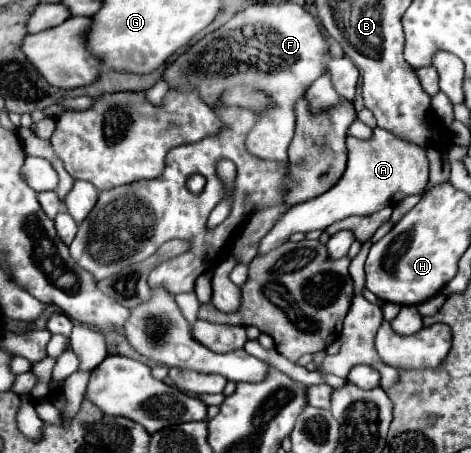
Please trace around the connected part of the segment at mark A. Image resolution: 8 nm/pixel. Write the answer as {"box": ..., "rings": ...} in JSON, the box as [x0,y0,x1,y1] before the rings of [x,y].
{"box":[260,127,428,255],"rings":[[[376,127],[372,137],[366,141],[348,137],[346,147],[348,147],[348,167],[342,179],[316,199],[294,205],[260,241],[260,255],[286,243],[288,237],[296,231],[302,233],[314,229],[322,231],[334,221],[340,221],[350,215],[372,215],[390,205],[392,199],[396,199],[398,203],[408,195],[420,195],[428,185],[426,151],[422,151],[420,147],[410,147],[410,143],[402,143],[400,139],[394,139],[394,135],[390,135],[388,131]]]}

